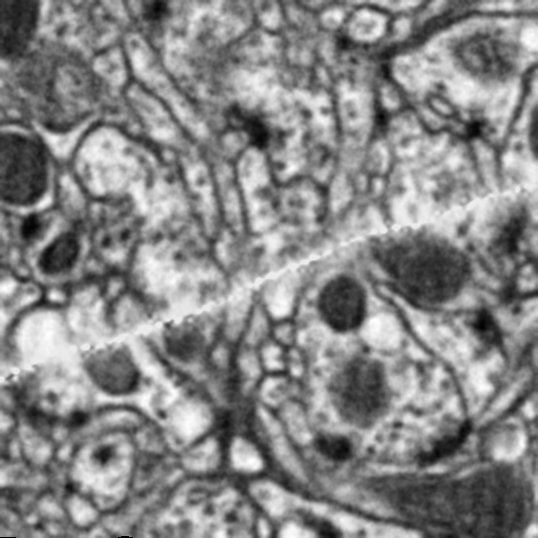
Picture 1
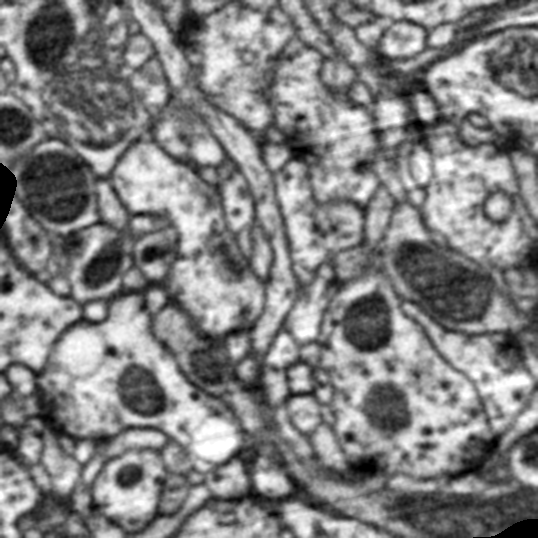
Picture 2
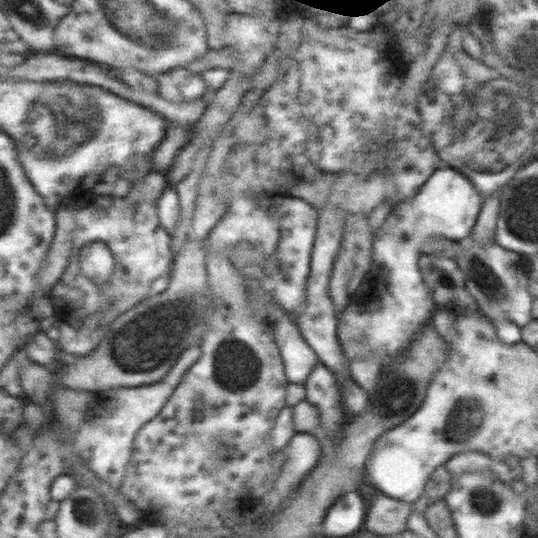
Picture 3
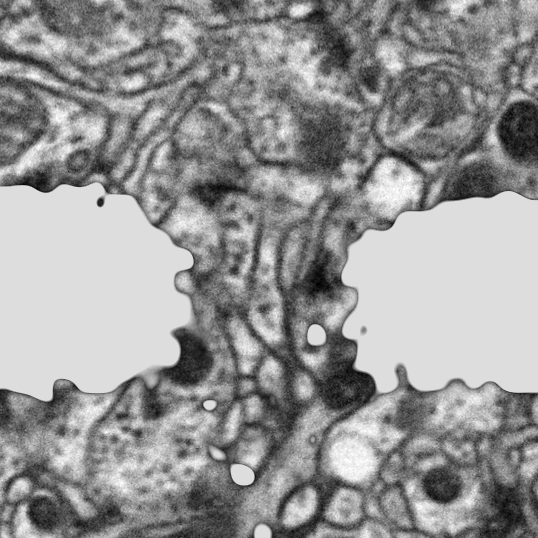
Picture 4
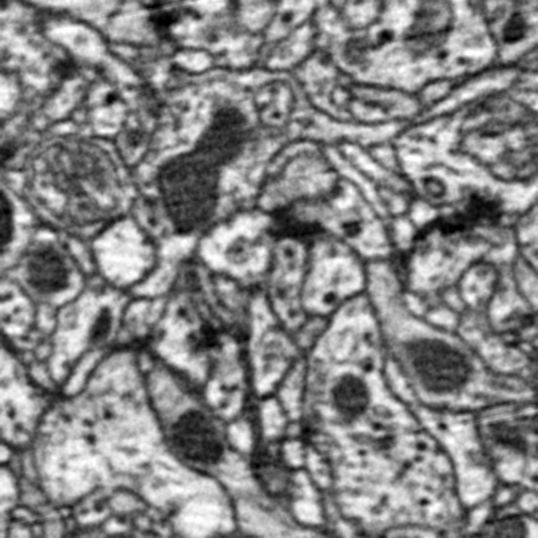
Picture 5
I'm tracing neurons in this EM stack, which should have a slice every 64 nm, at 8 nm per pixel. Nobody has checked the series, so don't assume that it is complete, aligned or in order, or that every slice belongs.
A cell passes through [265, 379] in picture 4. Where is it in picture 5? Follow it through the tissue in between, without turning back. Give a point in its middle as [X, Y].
[272, 421]

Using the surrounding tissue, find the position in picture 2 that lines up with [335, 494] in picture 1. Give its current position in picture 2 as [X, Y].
[362, 514]

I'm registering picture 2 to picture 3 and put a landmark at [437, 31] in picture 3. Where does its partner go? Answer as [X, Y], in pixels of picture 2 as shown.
[142, 3]

